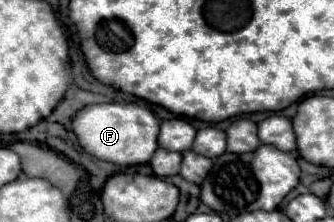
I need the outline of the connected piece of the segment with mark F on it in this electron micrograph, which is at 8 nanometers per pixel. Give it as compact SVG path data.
M93 103L93 105L85 105L83 109L79 109L73 119L71 119L71 127L73 133L77 135L79 145L83 147L85 153L115 163L115 165L141 165L141 163L149 163L151 153L155 153L155 149L159 147L155 137L159 135L159 121L155 119L155 115L147 109L147 107L139 107L135 103Z

